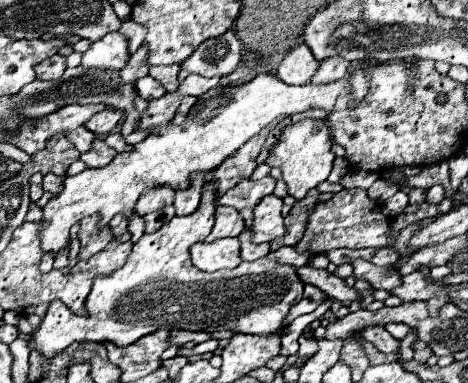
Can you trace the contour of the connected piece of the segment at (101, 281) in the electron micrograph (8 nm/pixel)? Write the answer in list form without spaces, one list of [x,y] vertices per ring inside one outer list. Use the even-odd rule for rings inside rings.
[[[205,184],[197,212],[189,216],[175,216],[163,224],[155,234],[143,234],[133,246],[127,262],[109,276],[97,276],[91,294],[87,296],[87,316],[77,316],[61,300],[51,302],[45,318],[31,334],[35,350],[53,358],[73,342],[113,342],[129,346],[145,334],[155,330],[203,330],[219,332],[233,330],[241,334],[281,334],[283,318],[289,308],[301,300],[303,282],[297,270],[289,264],[279,264],[271,258],[255,262],[241,262],[233,270],[201,272],[191,264],[189,248],[209,236],[215,214],[215,186]]]

